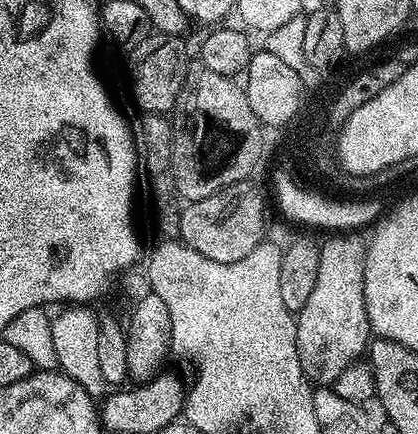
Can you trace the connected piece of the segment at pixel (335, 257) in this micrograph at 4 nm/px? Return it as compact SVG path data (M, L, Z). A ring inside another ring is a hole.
M335 233L322 241L313 293L297 312L297 353L303 374L315 385L334 385L337 377L341 377L369 347L367 306L363 296L363 256L367 254L367 245L361 235Z

